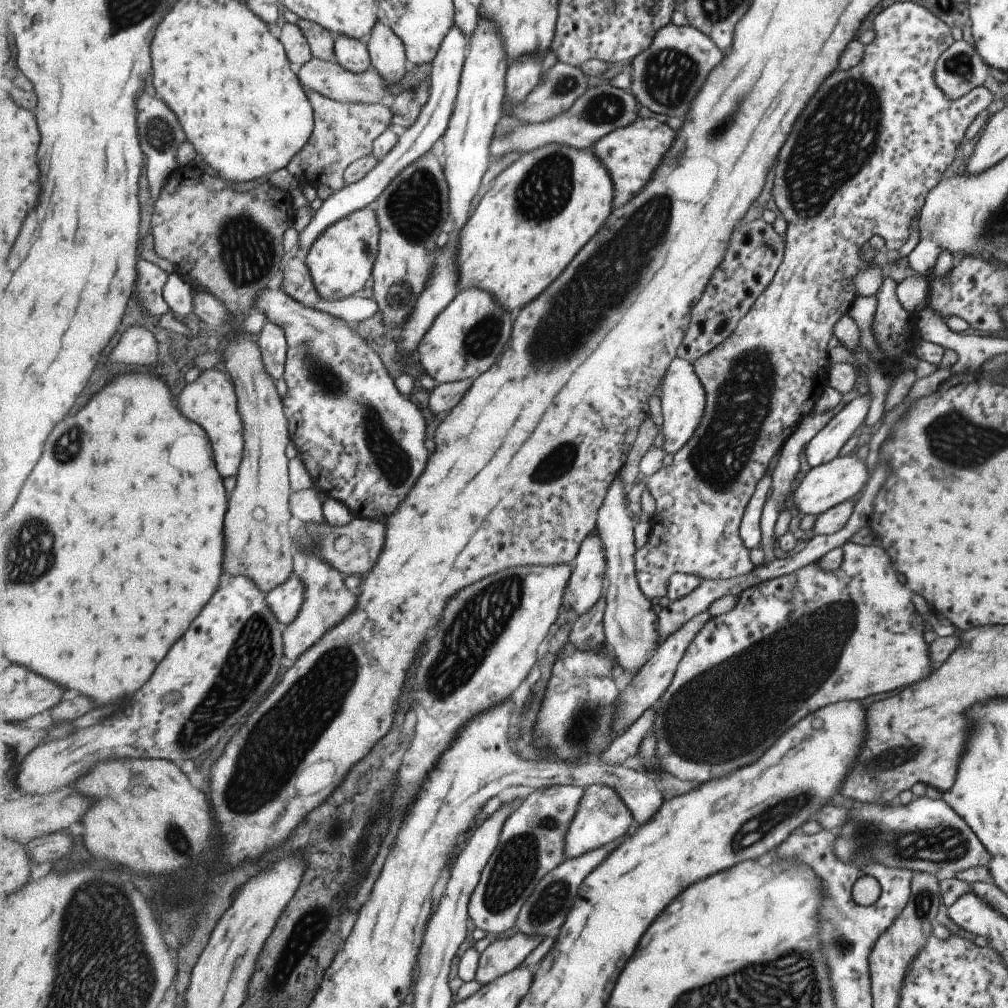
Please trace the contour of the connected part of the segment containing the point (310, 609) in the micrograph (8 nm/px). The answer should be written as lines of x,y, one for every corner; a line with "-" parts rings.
297,548
295,553
295,576
304,582
305,602
297,618
284,632
284,658
287,663
296,661
306,650
319,642
319,638
337,622
341,622
357,604
357,596
345,586
345,577
337,569
331,568
319,555

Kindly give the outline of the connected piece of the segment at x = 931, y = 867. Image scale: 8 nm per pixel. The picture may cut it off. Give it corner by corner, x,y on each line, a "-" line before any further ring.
913,796
910,803
906,805
892,805
889,803
859,803
854,802
852,808
848,810
848,821
843,822
839,828
833,830
835,838
832,840
832,851
834,856
839,859
842,863
849,863
854,867
862,869
870,861
871,863
879,863
886,867
895,867
914,871
927,871
935,874
938,878
949,878
961,870
966,868
971,868
971,866
986,866
990,861
989,851
979,842
979,839
973,834
973,831
967,826
967,823
958,815
955,814
954,810
951,810
950,806
947,806
947,803
943,800
933,800
929,797
916,797

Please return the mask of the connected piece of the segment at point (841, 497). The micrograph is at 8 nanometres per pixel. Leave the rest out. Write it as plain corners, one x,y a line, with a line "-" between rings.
854,456
835,457
829,462
811,467
795,491
792,492
792,502
799,514
817,515
833,508
835,505
849,501
867,480
867,470
861,460

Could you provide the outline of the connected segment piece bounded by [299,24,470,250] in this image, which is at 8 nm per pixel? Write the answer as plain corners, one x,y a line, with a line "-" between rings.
453,25
453,28
441,43
435,60
432,62
430,97
427,104
423,107
417,122
406,130
385,158
376,164
376,168
371,173
367,174
359,182
349,184
340,191
336,191
333,196
330,196
323,202
322,206
316,211
315,216
311,218
309,224
300,233
299,249
308,248
310,250
312,244
322,235
322,232
325,232
329,226
334,225
334,222
341,220
344,216
356,210
369,207
369,204
375,202
405,168
413,164
418,158
421,158
423,154
427,154
435,146
435,142
441,136
444,136
450,125
449,118
452,118
451,115
453,116
454,114
460,91
462,72
469,49
470,40
468,39
468,34
459,25

